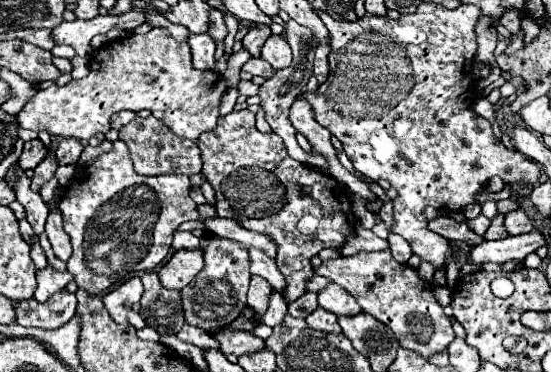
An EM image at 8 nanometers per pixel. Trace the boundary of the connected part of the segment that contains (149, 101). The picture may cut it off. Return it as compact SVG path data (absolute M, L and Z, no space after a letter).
M152 29L146 35L128 35L120 41L106 43L98 51L92 53L90 59L90 73L84 79L70 81L64 87L52 85L48 89L38 91L24 109L16 115L18 127L32 129L32 131L48 131L50 135L60 137L74 137L78 141L88 141L96 133L106 133L110 129L110 117L118 111L140 111L148 109L156 119L160 119L164 125L168 125L176 135L182 135L182 139L196 141L202 133L212 131L218 121L218 105L220 97L228 89L224 77L216 71L198 71L192 67L190 47L188 43L176 41L168 29Z

